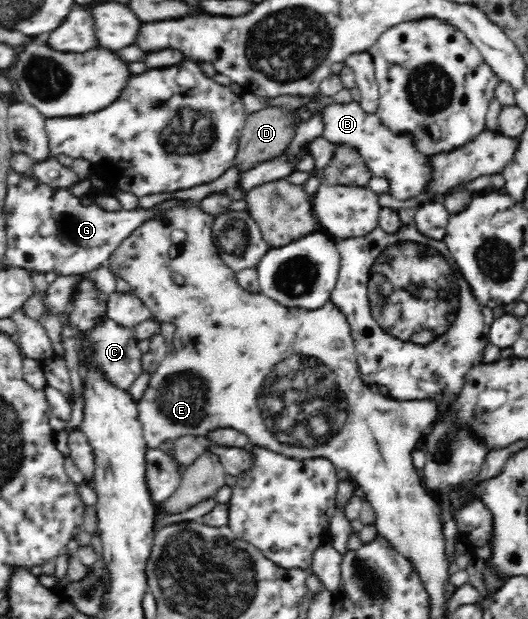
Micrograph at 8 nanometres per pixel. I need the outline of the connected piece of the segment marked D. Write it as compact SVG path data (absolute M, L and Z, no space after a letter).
M269 107L257 111L257 113L251 113L246 117L246 123L238 141L238 151L235 159L235 165L239 168L239 173L255 169L265 161L277 159L291 147L294 141L293 133L296 129L292 111L281 107Z

